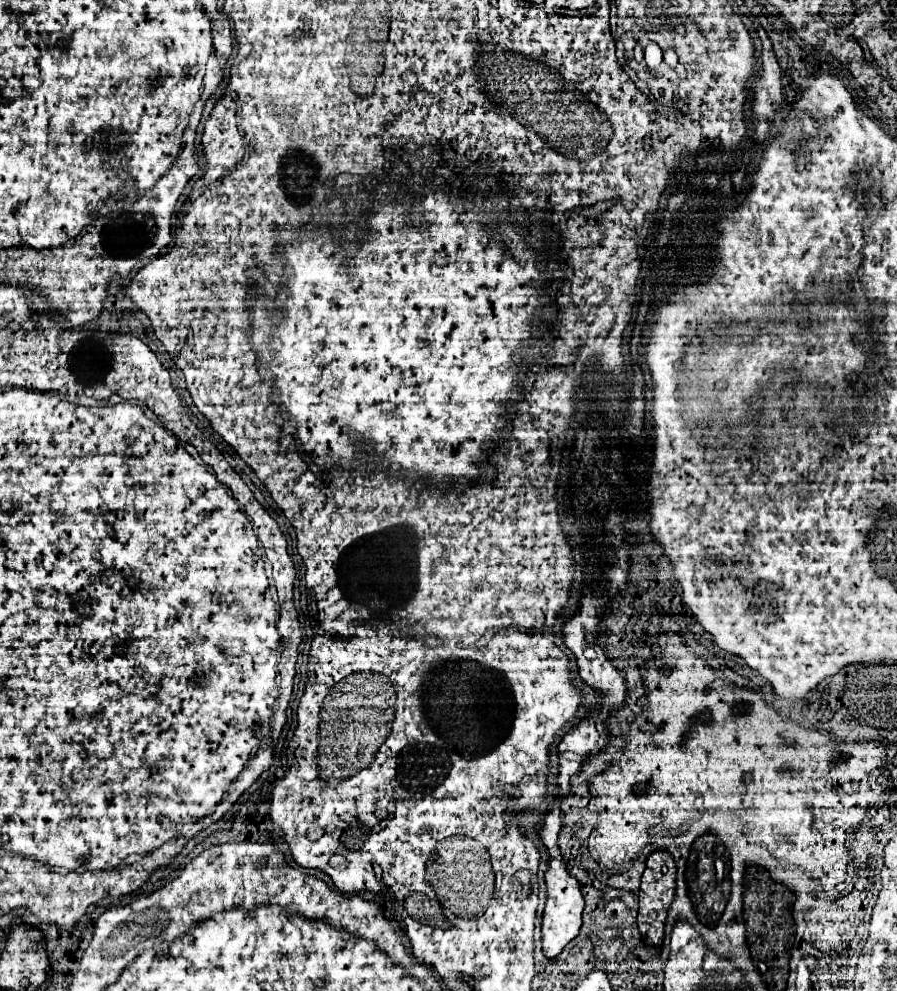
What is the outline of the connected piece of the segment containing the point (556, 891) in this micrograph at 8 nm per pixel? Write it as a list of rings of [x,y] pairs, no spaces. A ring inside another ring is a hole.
[[[559,853],[553,855],[553,861],[557,861],[557,863],[555,865],[549,865],[549,869],[545,873],[545,881],[547,881],[547,903],[545,903],[543,925],[541,925],[543,953],[549,959],[555,959],[561,953],[561,949],[579,933],[581,913],[583,913],[583,895],[581,895],[579,881],[575,881],[573,875],[569,875],[567,865],[561,859]]]

